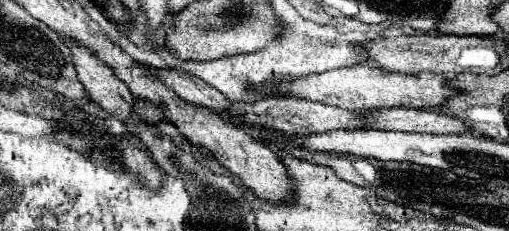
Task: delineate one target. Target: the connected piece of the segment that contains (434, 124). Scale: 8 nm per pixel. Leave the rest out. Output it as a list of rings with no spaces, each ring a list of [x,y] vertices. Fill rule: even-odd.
[[[393,108],[387,112],[373,112],[379,116],[375,128],[401,130],[401,132],[423,132],[423,134],[465,134],[469,128],[463,120],[453,118],[435,110],[413,110],[413,108]]]

